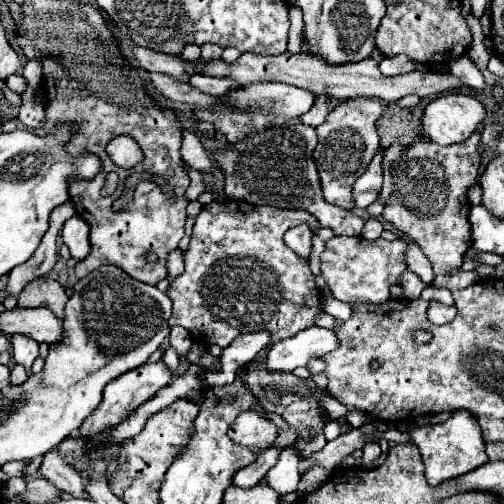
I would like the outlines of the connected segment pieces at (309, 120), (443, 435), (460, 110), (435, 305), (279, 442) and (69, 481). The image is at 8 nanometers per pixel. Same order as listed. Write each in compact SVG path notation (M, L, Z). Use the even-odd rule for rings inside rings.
M326 93L324 95L316 95L316 103L312 105L312 109L306 115L300 115L300 121L304 125L318 127L328 117L328 111L330 111L330 97Z
M466 409L456 411L444 423L412 427L410 435L422 453L422 461L426 465L426 479L430 485L440 485L446 479L470 473L488 461L488 455L484 451L484 439L480 433L480 425L472 417L472 413Z
M442 95L434 99L424 115L422 127L430 141L440 145L452 145L468 139L478 125L486 119L486 107L466 95Z
M430 301L426 315L428 315L428 319L430 319L432 323L442 325L442 323L450 323L450 321L454 319L456 309L454 309L454 307L446 307L446 305L438 303L438 301Z
M267 412L266 418L278 427L278 437L276 437L276 443L274 443L272 447L276 447L276 449L284 449L284 447L288 447L288 445L294 443L294 439L298 437L298 433L296 433L292 427L288 427L288 423L286 423L282 417Z
M54 447L52 451L48 451L44 455L44 459L40 463L40 475L50 479L60 489L68 491L72 497L86 497L84 481L80 479L80 475L74 469L70 471L70 465L64 463L58 447Z

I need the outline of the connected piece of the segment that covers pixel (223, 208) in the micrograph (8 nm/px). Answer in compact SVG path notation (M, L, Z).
M212 201L204 205L202 213L196 217L190 247L184 255L186 269L170 283L166 291L172 299L170 325L182 325L188 329L194 341L202 343L204 347L216 343L222 349L242 333L268 331L272 335L270 345L274 345L276 341L292 337L300 329L314 325L324 313L322 295L320 291L316 293L314 275L308 267L308 261L288 249L282 239L290 227L300 223L310 225L310 229L318 229L318 221L302 209L288 211L268 205L250 205L244 201Z

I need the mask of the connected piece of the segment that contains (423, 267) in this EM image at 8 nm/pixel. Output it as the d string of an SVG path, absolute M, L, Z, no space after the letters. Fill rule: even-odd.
M410 243L408 245L408 251L406 251L406 259L408 259L408 269L414 271L426 285L432 283L434 279L434 271L432 271L432 265L430 261L424 257L424 253L420 251L420 247L416 243Z

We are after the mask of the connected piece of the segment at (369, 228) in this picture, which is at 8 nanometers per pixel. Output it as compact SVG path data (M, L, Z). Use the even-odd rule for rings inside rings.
M368 219L364 229L362 229L362 237L364 239L378 239L380 233L382 233L382 229L378 227L378 221L376 219Z

